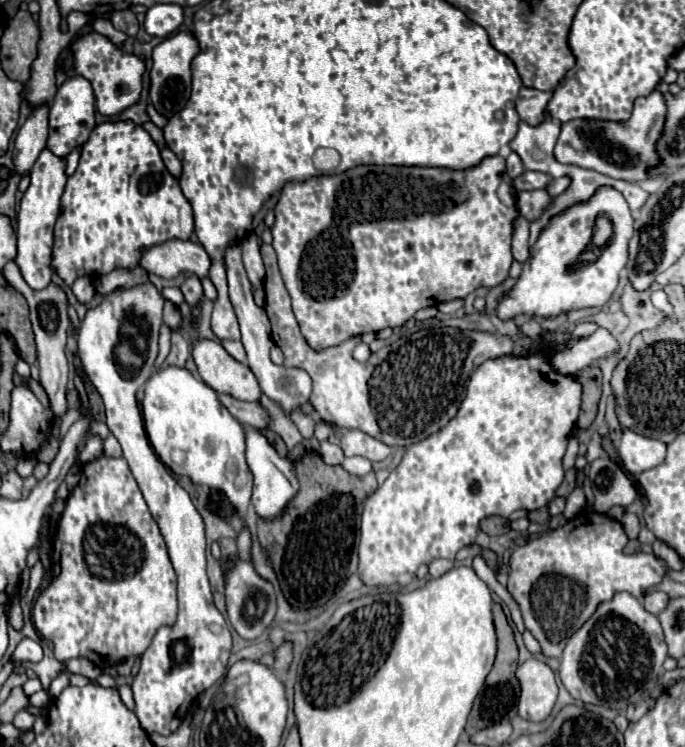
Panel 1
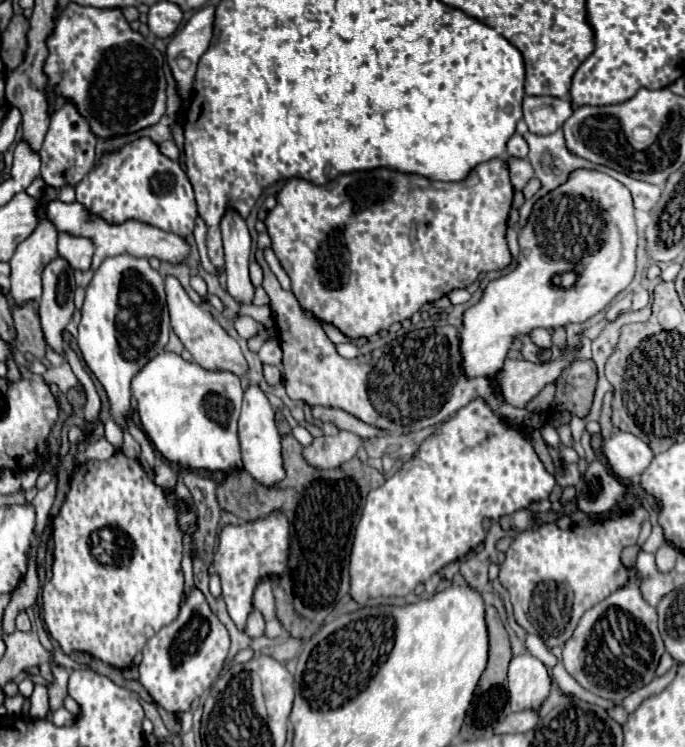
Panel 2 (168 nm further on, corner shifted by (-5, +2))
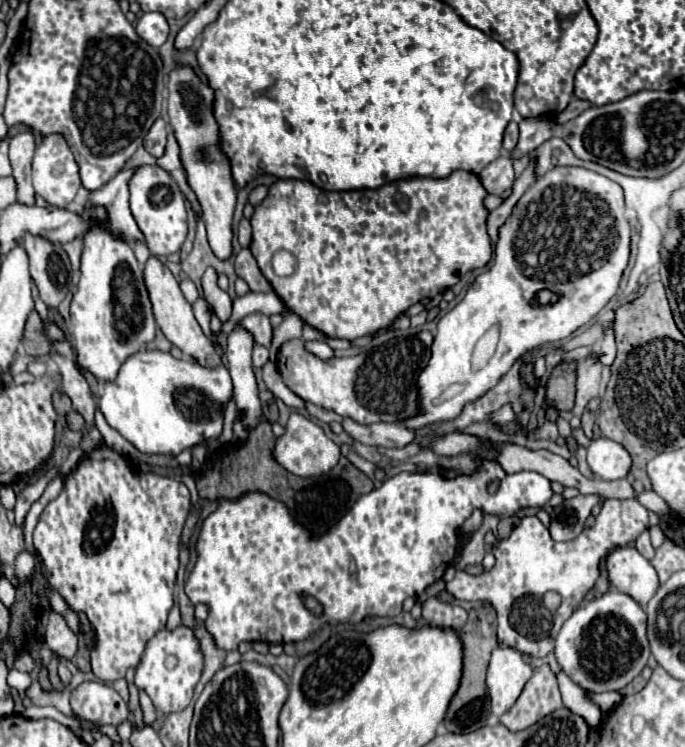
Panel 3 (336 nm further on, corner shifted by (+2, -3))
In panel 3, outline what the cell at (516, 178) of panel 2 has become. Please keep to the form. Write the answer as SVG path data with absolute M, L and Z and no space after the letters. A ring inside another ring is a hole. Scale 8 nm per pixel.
M498 157L490 165L486 165L478 173L484 189L492 195L500 195L502 191L510 189L514 185L514 169L510 157Z

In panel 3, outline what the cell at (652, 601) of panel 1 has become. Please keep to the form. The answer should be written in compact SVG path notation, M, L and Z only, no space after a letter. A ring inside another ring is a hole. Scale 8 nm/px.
M618 547L606 557L608 581L618 591L630 595L640 605L646 605L658 589L654 567L634 547Z

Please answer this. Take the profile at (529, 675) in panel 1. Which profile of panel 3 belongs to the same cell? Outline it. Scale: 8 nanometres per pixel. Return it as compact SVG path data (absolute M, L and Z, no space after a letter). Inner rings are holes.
M510 647L492 651L486 671L486 687L494 717L500 717L514 705L530 677L532 667L522 659L522 653Z

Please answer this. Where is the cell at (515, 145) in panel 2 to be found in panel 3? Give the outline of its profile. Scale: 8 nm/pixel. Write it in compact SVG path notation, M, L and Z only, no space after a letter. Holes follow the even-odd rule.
M510 121L508 127L506 127L506 133L504 133L504 149L512 151L514 145L516 145L516 141L518 141L518 123Z

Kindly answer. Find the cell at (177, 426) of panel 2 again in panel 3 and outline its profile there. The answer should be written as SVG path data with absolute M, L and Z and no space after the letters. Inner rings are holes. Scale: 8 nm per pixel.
M142 349L130 355L114 381L104 383L98 409L106 423L130 441L140 453L178 455L202 439L218 443L224 407L232 397L226 369L206 369L190 359L174 359L164 351Z

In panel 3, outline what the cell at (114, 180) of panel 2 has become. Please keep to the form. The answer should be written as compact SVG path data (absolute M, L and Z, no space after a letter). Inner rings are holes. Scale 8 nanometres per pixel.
M142 165L130 179L130 209L152 255L180 251L188 233L188 207L176 181L156 165Z

